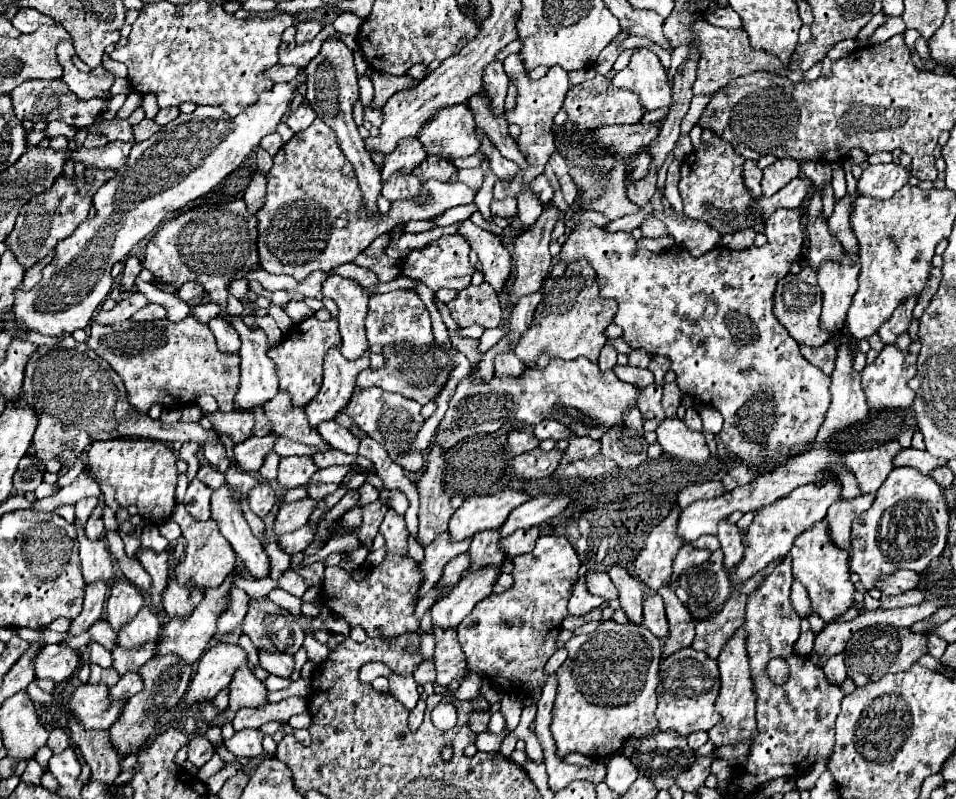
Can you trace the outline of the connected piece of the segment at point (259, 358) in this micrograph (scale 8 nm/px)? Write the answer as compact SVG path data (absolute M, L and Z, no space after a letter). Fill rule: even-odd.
M232 318L230 320L232 328L240 334L241 348L239 355L241 357L240 365L240 388L234 396L234 410L254 410L258 406L264 406L270 398L278 394L278 374L274 362L268 358L268 344L266 344L266 334L258 330L250 330L242 318Z

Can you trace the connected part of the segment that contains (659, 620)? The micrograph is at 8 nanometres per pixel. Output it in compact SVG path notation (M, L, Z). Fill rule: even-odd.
M652 594L650 598L644 600L644 626L658 638L666 638L666 634L668 634L664 602L662 602L662 598L658 598L658 594Z

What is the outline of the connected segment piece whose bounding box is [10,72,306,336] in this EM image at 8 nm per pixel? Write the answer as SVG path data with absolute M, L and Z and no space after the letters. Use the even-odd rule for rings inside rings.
M300 72L294 82L274 84L274 88L260 94L254 106L248 106L236 118L214 106L198 106L192 114L180 114L174 122L162 126L148 140L136 142L128 162L94 194L96 216L82 222L72 236L58 242L56 256L44 268L38 286L28 292L14 292L16 300L10 312L16 322L46 336L62 336L86 328L112 290L112 266L122 262L164 216L208 194L244 162L266 134L276 132L294 92L304 82L306 72Z

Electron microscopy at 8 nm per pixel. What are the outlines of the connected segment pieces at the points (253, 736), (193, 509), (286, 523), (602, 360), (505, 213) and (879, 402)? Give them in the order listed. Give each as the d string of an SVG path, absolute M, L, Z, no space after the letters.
M240 730L224 744L238 758L256 758L262 754L262 738L260 730Z
M194 480L188 486L186 498L184 498L186 510L198 520L208 520L210 518L210 494L212 490L208 486L204 486L200 480Z
M310 496L296 500L296 502L290 502L290 504L282 504L278 510L276 524L274 524L276 538L286 534L286 532L294 532L294 530L302 528L308 522L310 514L316 510L316 506L318 506L318 502Z
M606 344L606 346L602 348L602 352L600 352L600 358L598 358L600 370L612 370L612 366L616 364L616 356L618 356L616 348L610 346L610 344Z
M516 198L492 200L490 212L492 212L492 216L502 216L502 218L512 218L512 216L516 216Z
M886 346L878 358L868 364L860 376L862 376L862 390L868 400L870 410L878 408L908 408L914 400L914 392L908 388L908 380L916 374L916 354L902 352L896 346Z

